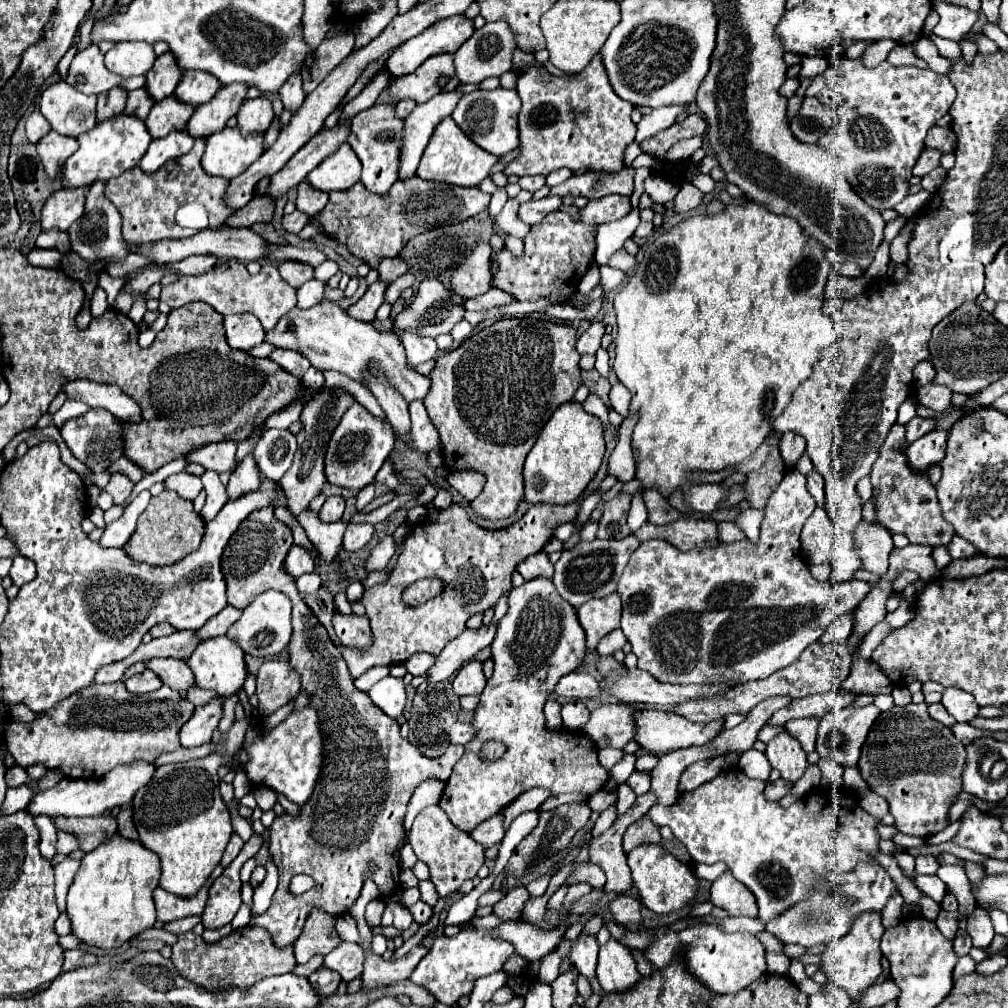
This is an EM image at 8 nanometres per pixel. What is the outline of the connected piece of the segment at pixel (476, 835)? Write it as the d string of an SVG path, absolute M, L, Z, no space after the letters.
M502 813L486 819L484 823L480 823L472 833L472 839L482 843L484 847L492 847L494 843L500 843L504 837L504 827L502 827Z

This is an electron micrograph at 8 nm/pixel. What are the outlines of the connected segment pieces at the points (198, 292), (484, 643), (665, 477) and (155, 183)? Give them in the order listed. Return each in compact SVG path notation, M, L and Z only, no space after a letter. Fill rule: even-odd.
M220 259L214 269L202 275L178 275L178 281L162 287L162 301L170 305L170 309L178 309L192 301L204 301L218 313L238 313L250 311L254 313L266 331L272 331L280 317L284 317L290 309L296 307L296 289L282 281L278 269L270 263L262 265L258 275L250 275L246 265L238 259Z
M482 625L478 629L464 629L462 635L452 639L442 653L436 657L434 667L422 677L424 681L442 681L448 679L452 673L456 673L466 661L470 661L476 653L480 653L484 647L490 647L492 639L496 635L496 625Z
M744 199L742 205L730 203L724 211L716 215L686 217L666 233L658 235L654 243L644 247L644 259L638 263L634 275L622 289L618 289L618 293L614 293L614 309L618 317L614 371L632 395L630 411L640 413L640 419L632 435L632 447L640 451L636 477L644 483L642 489L654 487L664 497L668 497L672 489L686 489L690 485L686 481L688 471L720 471L724 467L744 461L760 447L764 437L772 431L772 421L790 403L794 389L812 375L812 365L818 361L820 351L836 341L832 319L822 311L822 303L826 299L824 289L828 283L828 275L832 271L832 265L826 259L826 251L826 245L818 243L818 239L814 237L808 237L794 217L774 215L768 207L752 199Z
M198 137L194 141L194 147L190 149L190 153L186 153L178 159L178 163L182 165L182 173L176 179L164 181L164 171L144 173L140 167L132 167L130 171L122 173L118 179L110 179L106 183L104 195L106 195L106 199L110 199L116 205L116 209L122 215L122 235L128 243L152 243L152 241L160 241L160 239L188 237L190 229L182 229L176 223L174 215L184 203L190 203L190 201L202 203L206 207L212 229L226 227L228 217L234 213L234 209L228 207L224 201L224 195L226 195L230 181L210 177L202 169L200 157L204 153L204 147L206 147L206 139Z

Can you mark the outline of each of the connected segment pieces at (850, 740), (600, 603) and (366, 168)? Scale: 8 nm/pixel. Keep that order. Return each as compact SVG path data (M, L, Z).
M876 705L866 707L846 707L822 717L818 727L816 751L820 757L836 761L840 767L856 765L860 757L860 747L868 735L870 725L880 715Z
M610 593L602 599L586 601L578 607L578 619L586 631L586 647L594 651L604 635L620 627L620 595Z
M372 105L366 111L360 111L352 117L352 133L350 133L350 147L358 155L362 163L362 183L372 193L386 193L394 181L398 179L398 147L402 139L402 119L394 115L394 105Z

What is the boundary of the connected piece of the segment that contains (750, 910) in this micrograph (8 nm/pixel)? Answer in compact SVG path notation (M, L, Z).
M726 871L722 877L718 877L712 883L710 899L712 899L712 905L726 909L730 917L736 917L736 915L756 917L758 915L754 893L750 893L748 887L742 887L742 883L738 883L730 875L730 871Z

